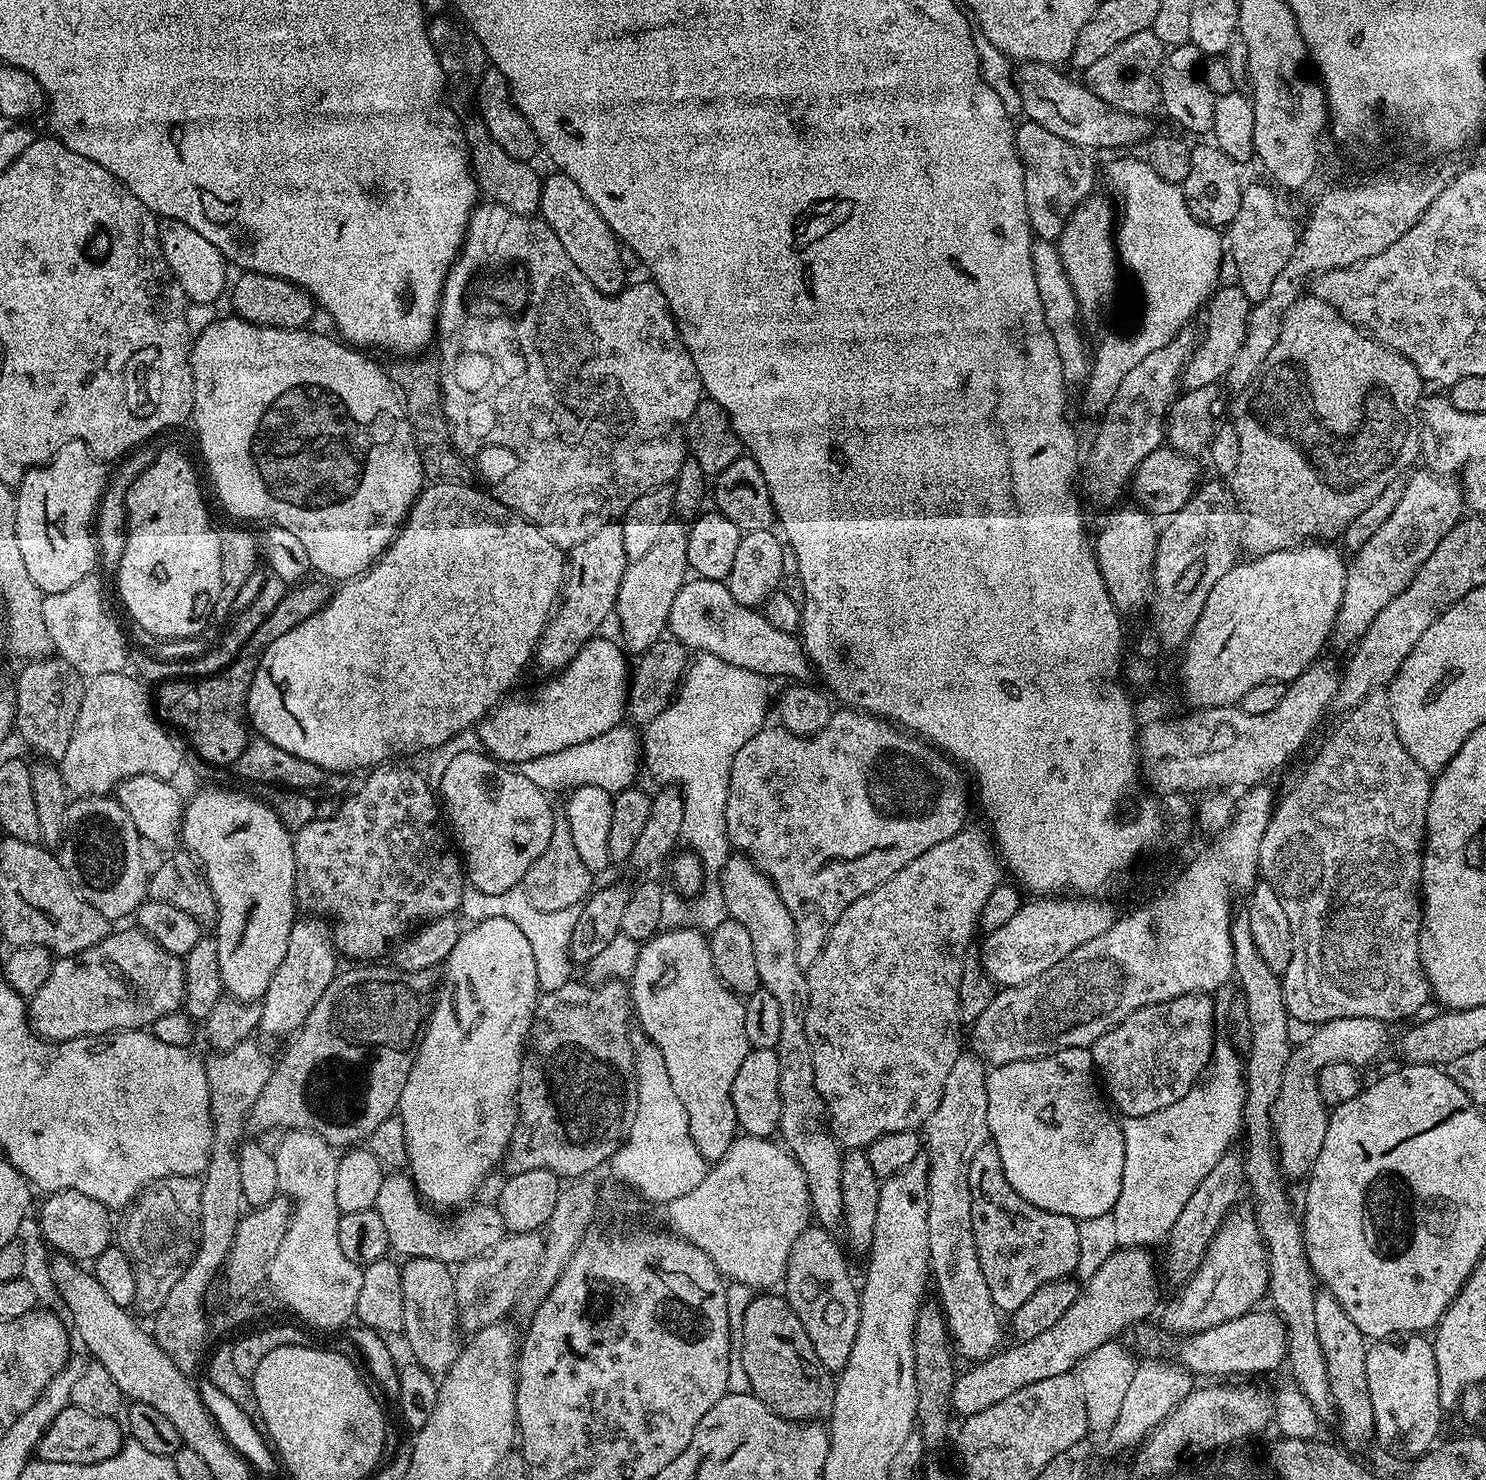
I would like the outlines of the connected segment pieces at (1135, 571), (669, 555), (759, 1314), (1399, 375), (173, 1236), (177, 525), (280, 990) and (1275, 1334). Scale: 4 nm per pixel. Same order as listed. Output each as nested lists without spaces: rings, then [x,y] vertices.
[[[1139,506],[1120,507],[1113,507],[1109,511],[1113,512],[1105,518],[1104,525],[1100,528],[1100,537],[1095,537],[1094,547],[1096,561],[1106,582],[1106,590],[1110,594],[1112,604],[1117,612],[1127,614],[1136,612],[1143,604],[1145,607],[1149,603],[1158,524]]]
[[[670,519],[666,526],[662,526],[662,534],[653,548],[642,554],[642,558],[631,561],[624,572],[614,616],[620,619],[620,628],[624,631],[623,643],[629,653],[643,654],[665,635],[670,606],[674,606],[674,598],[678,598],[678,590],[685,584],[690,572],[687,545],[688,528],[679,519]]]
[[[753,1295],[741,1316],[744,1317],[738,1320],[738,1358],[746,1370],[752,1395],[783,1420],[820,1422],[831,1417],[836,1393],[833,1373],[818,1362],[814,1346],[810,1346],[810,1338],[806,1338],[806,1330],[798,1322],[798,1314],[794,1314],[783,1295]]]
[[[1304,294],[1296,300],[1286,310],[1284,324],[1269,357],[1262,362],[1257,376],[1235,397],[1236,405],[1230,416],[1231,423],[1238,430],[1238,443],[1242,450],[1242,454],[1238,454],[1238,466],[1230,477],[1230,487],[1242,513],[1243,551],[1248,551],[1247,555],[1253,558],[1287,548],[1299,548],[1305,542],[1332,542],[1335,536],[1336,539],[1343,537],[1346,526],[1350,526],[1350,522],[1354,522],[1354,518],[1358,518],[1358,514],[1362,514],[1362,510],[1366,510],[1366,506],[1370,506],[1370,502],[1374,502],[1374,498],[1378,498],[1378,494],[1382,494],[1390,482],[1401,479],[1419,458],[1422,449],[1420,402],[1425,392],[1425,380],[1403,354],[1373,340],[1367,332],[1361,332],[1349,320],[1342,318],[1334,306],[1322,302],[1322,298]]]
[[[167,1176],[150,1182],[128,1205],[123,1213],[124,1221],[118,1224],[118,1244],[130,1258],[136,1283],[135,1307],[155,1314],[166,1302],[166,1294],[174,1290],[174,1282],[182,1278],[184,1268],[196,1256],[196,1245],[200,1239],[202,1218],[202,1183],[195,1176]]]
[[[168,448],[165,452],[157,451],[152,457],[152,464],[142,474],[138,474],[136,481],[130,486],[126,494],[126,514],[128,515],[128,537],[126,538],[126,550],[122,550],[122,562],[120,568],[114,573],[114,580],[120,587],[120,600],[124,603],[126,611],[132,615],[132,620],[144,632],[152,636],[161,636],[164,640],[184,640],[187,636],[196,636],[208,622],[213,619],[212,611],[218,601],[218,594],[222,594],[221,561],[222,549],[219,546],[220,533],[217,526],[212,525],[208,517],[208,508],[204,505],[204,496],[200,493],[200,480],[192,469],[192,464],[176,448]]]
[[[320,918],[297,919],[290,930],[290,942],[286,942],[286,958],[282,958],[282,966],[278,966],[278,970],[274,970],[274,978],[270,978],[270,986],[260,1004],[262,1018],[260,1019],[259,1031],[265,1032],[268,1036],[288,1038],[299,1030],[306,1022],[310,1010],[314,1010],[318,998],[322,998],[322,994],[326,994],[326,986],[330,986],[330,982],[338,975],[336,960],[338,961],[338,953],[329,925]]]
[[[1275,1310],[1260,1311],[1247,1312],[1210,1330],[1183,1337],[1179,1341],[1179,1363],[1197,1377],[1220,1376],[1216,1378],[1236,1378],[1232,1376],[1240,1376],[1243,1372],[1272,1372],[1279,1364],[1281,1367],[1288,1354],[1284,1323]]]

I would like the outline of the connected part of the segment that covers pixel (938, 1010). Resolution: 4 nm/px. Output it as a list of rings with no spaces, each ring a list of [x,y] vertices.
[[[971,826],[954,834],[946,842],[938,842],[938,846],[930,846],[926,854],[918,854],[914,862],[902,866],[894,878],[882,882],[882,886],[874,886],[870,894],[862,894],[846,910],[842,910],[842,918],[834,922],[824,944],[822,954],[808,967],[808,1009],[806,1010],[806,1038],[810,1042],[810,1054],[814,1058],[814,1082],[818,1086],[818,1094],[822,1094],[826,1109],[826,1119],[830,1131],[836,1137],[837,1144],[844,1150],[864,1150],[874,1143],[882,1134],[895,1132],[911,1132],[923,1129],[928,1123],[930,1114],[938,1110],[938,1102],[942,1102],[942,1086],[954,1067],[954,1062],[961,1056],[960,1028],[962,1021],[958,1010],[958,986],[962,982],[962,970],[966,953],[964,947],[972,940],[972,931],[977,931],[982,906],[986,906],[986,898],[1001,883],[1002,864],[998,852],[990,843],[989,837],[975,832]]]

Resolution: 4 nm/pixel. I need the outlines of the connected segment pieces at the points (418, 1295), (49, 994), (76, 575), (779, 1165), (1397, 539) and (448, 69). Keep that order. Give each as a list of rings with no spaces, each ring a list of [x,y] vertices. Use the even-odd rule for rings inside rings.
[[[408,1258],[403,1261],[400,1273],[402,1274],[402,1303],[406,1309],[403,1339],[408,1339],[412,1347],[411,1359],[424,1367],[427,1372],[443,1374],[449,1372],[456,1365],[456,1359],[462,1347],[461,1329],[458,1327],[456,1309],[456,1278],[453,1269],[434,1258]]]
[[[135,926],[113,931],[105,940],[76,956],[62,956],[53,963],[50,978],[27,1005],[32,1030],[49,1042],[79,1036],[144,1030],[162,1014],[181,1011],[184,1002],[184,960],[162,950]]]
[[[71,440],[48,463],[31,468],[15,489],[18,547],[40,592],[58,594],[93,575],[98,564],[94,521],[106,487],[104,468],[81,440]]]
[[[737,1135],[721,1160],[709,1167],[706,1178],[690,1190],[690,1194],[676,1196],[668,1201],[667,1227],[681,1240],[689,1240],[714,1262],[721,1276],[733,1284],[745,1284],[753,1290],[772,1290],[783,1281],[788,1269],[790,1250],[802,1234],[810,1227],[814,1213],[806,1174],[787,1148],[775,1139],[762,1136]]]
[[[1427,470],[1415,472],[1404,480],[1402,498],[1398,506],[1394,506],[1394,514],[1386,518],[1386,523],[1376,531],[1374,538],[1355,552],[1348,564],[1346,588],[1334,629],[1335,639],[1347,646],[1355,645],[1366,630],[1370,630],[1370,622],[1374,622],[1374,618],[1378,618],[1378,614],[1382,614],[1382,610],[1390,606],[1406,586],[1410,586],[1426,558],[1438,550],[1438,542],[1442,542],[1442,538],[1446,538],[1465,515],[1464,493],[1455,479]]]
[[[436,14],[428,20],[428,37],[438,54],[438,62],[444,71],[446,81],[446,99],[452,112],[460,120],[464,137],[468,143],[468,159],[472,165],[472,175],[476,178],[477,189],[484,192],[489,201],[501,204],[523,216],[531,216],[540,207],[541,173],[532,169],[533,165],[526,160],[510,158],[486,130],[475,105],[478,82],[485,68],[489,67],[488,55],[484,53],[482,42],[472,33],[471,28],[455,15]]]

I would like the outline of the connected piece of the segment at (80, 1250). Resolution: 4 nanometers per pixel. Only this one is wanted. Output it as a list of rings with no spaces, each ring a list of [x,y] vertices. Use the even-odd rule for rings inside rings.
[[[62,1190],[53,1192],[43,1197],[44,1205],[40,1208],[40,1232],[44,1235],[44,1240],[53,1249],[53,1253],[61,1256],[68,1256],[77,1262],[94,1262],[102,1250],[110,1247],[114,1240],[114,1220],[113,1213],[102,1202],[94,1202],[86,1194],[78,1194],[78,1190]]]

